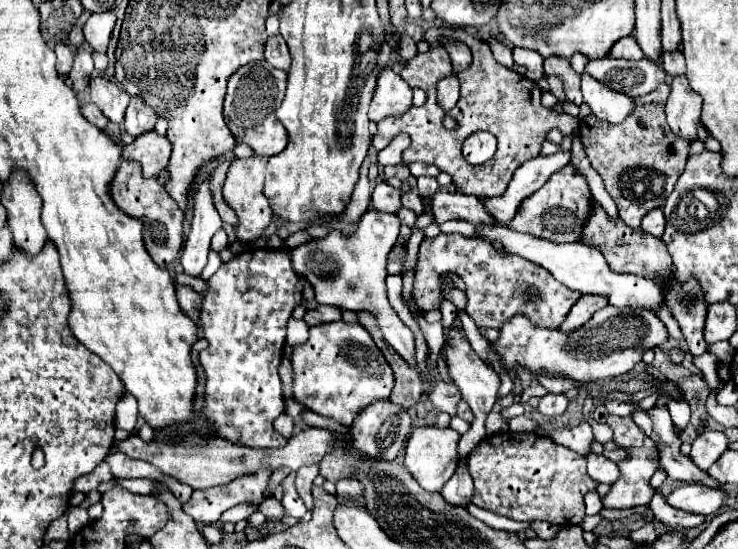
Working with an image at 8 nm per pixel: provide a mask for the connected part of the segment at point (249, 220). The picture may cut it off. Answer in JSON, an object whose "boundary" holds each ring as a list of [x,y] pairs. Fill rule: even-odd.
{"boundary":[[[248,156],[248,158],[236,158],[232,162],[232,166],[228,168],[226,180],[224,180],[224,198],[228,200],[230,208],[236,212],[240,224],[236,228],[236,238],[240,242],[254,242],[256,238],[260,238],[260,234],[266,230],[266,226],[270,224],[272,218],[272,208],[268,206],[266,196],[262,194],[264,188],[264,176],[266,176],[266,158],[260,156]]]}

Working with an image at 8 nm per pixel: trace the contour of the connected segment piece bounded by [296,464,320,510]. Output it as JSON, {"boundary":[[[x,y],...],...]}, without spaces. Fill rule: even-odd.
{"boundary":[[[312,464],[312,466],[302,466],[296,474],[296,488],[298,488],[298,494],[300,498],[304,500],[306,508],[312,510],[312,496],[310,496],[310,490],[312,490],[312,484],[314,484],[314,478],[320,474],[318,466]]]}

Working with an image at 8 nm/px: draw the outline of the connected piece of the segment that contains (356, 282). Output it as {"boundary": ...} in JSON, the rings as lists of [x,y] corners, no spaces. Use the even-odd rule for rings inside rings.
{"boundary":[[[368,210],[362,214],[358,228],[352,236],[344,238],[336,232],[328,234],[326,238],[316,240],[314,244],[310,244],[312,250],[320,252],[334,252],[338,248],[342,248],[342,260],[332,260],[338,264],[338,272],[334,276],[328,274],[318,274],[312,270],[304,270],[304,274],[300,274],[302,278],[306,278],[316,292],[316,302],[318,304],[332,304],[332,306],[342,306],[348,308],[352,312],[356,310],[368,310],[376,316],[378,326],[384,332],[384,340],[414,368],[418,370],[416,364],[416,350],[414,350],[414,334],[408,326],[404,326],[404,322],[398,318],[398,314],[394,312],[394,308],[390,306],[388,298],[386,298],[386,258],[388,252],[392,250],[392,246],[396,244],[400,232],[400,220],[396,214],[384,214],[384,212],[376,212],[376,210]]]}

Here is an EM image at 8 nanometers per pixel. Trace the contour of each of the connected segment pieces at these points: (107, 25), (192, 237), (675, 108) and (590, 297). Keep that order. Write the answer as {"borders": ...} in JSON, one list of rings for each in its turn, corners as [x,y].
{"borders":[[[[96,12],[88,18],[88,22],[84,24],[84,38],[94,52],[106,52],[114,24],[114,12]]],[[[210,178],[196,184],[192,210],[192,230],[184,242],[180,262],[186,274],[200,276],[206,266],[206,256],[210,252],[210,240],[222,228],[222,218],[218,216],[210,194]]],[[[674,76],[670,88],[672,92],[666,102],[668,124],[678,136],[688,136],[688,140],[696,140],[702,100],[696,92],[692,92],[692,88],[688,88],[686,76]]],[[[582,294],[580,300],[572,306],[570,314],[566,316],[566,320],[562,322],[560,330],[562,332],[570,332],[572,328],[578,328],[580,324],[586,324],[592,314],[600,308],[608,306],[608,298],[606,296],[596,296],[596,294]]]]}

